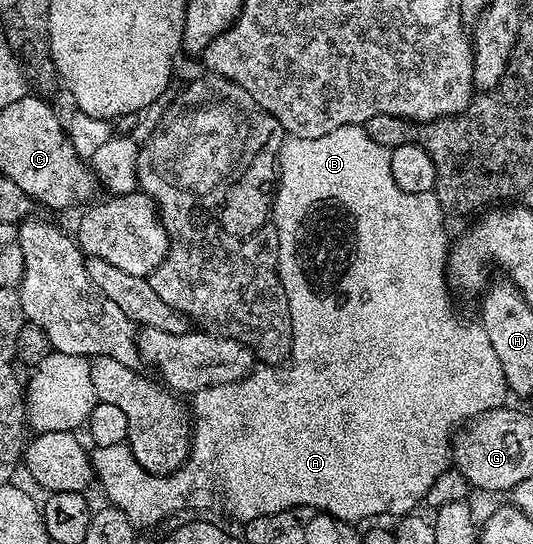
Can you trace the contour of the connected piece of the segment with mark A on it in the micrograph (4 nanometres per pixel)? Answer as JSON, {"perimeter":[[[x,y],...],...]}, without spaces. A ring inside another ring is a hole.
{"perimeter":[[[367,163],[367,171],[359,171],[359,179],[351,179],[351,195],[343,195],[343,187],[335,187],[335,195],[319,195],[319,203],[303,203],[303,213],[299,213],[297,209],[273,209],[273,222],[275,232],[277,233],[277,241],[279,242],[279,279],[283,282],[285,297],[289,301],[289,313],[291,314],[291,324],[293,325],[293,341],[291,342],[291,353],[289,356],[289,362],[292,363],[292,367],[285,370],[276,370],[273,368],[276,366],[265,363],[256,366],[242,380],[219,383],[217,386],[209,386],[194,392],[191,397],[193,399],[191,413],[194,419],[194,425],[192,428],[192,444],[187,466],[184,465],[169,475],[163,475],[163,483],[159,483],[159,487],[163,487],[163,491],[159,491],[159,495],[163,495],[163,503],[159,503],[159,495],[155,495],[155,503],[151,503],[151,507],[143,507],[143,503],[139,503],[139,499],[143,499],[143,475],[148,472],[141,466],[139,469],[139,479],[135,479],[135,483],[127,483],[127,487],[135,487],[135,491],[139,491],[139,495],[135,495],[135,507],[131,507],[131,503],[127,503],[127,511],[124,515],[130,523],[133,524],[135,521],[135,515],[139,515],[139,519],[147,519],[147,515],[151,515],[151,519],[156,519],[159,524],[162,524],[167,520],[167,517],[179,511],[185,509],[207,509],[216,503],[218,497],[225,501],[230,513],[241,518],[241,521],[249,521],[265,515],[275,515],[277,512],[291,510],[300,505],[308,509],[314,509],[319,513],[326,513],[334,519],[340,519],[352,525],[359,525],[362,519],[371,519],[374,515],[385,514],[386,511],[399,511],[398,513],[414,512],[418,508],[415,506],[422,499],[426,500],[430,496],[431,487],[437,481],[437,477],[441,477],[441,473],[448,470],[453,432],[456,428],[474,419],[476,415],[484,415],[486,411],[491,411],[494,407],[502,407],[508,402],[507,385],[509,386],[509,375],[503,369],[497,354],[494,353],[489,337],[483,332],[481,326],[475,323],[474,325],[471,323],[462,323],[455,316],[454,309],[451,308],[451,295],[447,292],[447,283],[449,287],[449,276],[447,273],[449,238],[447,239],[447,231],[443,228],[443,214],[445,214],[445,208],[440,203],[438,194],[430,191],[426,191],[425,193],[405,193],[405,189],[401,189],[397,185],[397,181],[393,181],[393,173],[391,171],[375,171],[375,163]]]}

